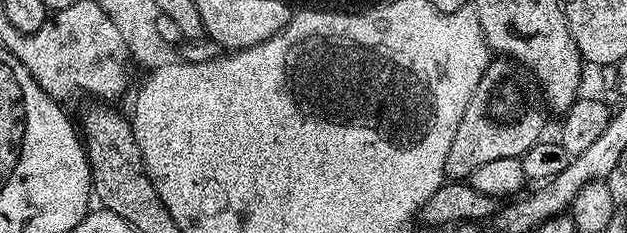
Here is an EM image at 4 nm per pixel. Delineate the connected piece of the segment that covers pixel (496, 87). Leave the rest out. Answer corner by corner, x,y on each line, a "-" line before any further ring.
492,58
481,81
477,81
477,89
473,89
473,97
469,97
469,105
465,105
461,125
457,125
457,133
449,149
446,174
452,180
467,181
473,169
481,169
481,165
488,161
522,157
544,138
543,126
547,123
547,115
549,111
544,96
534,78
513,59

